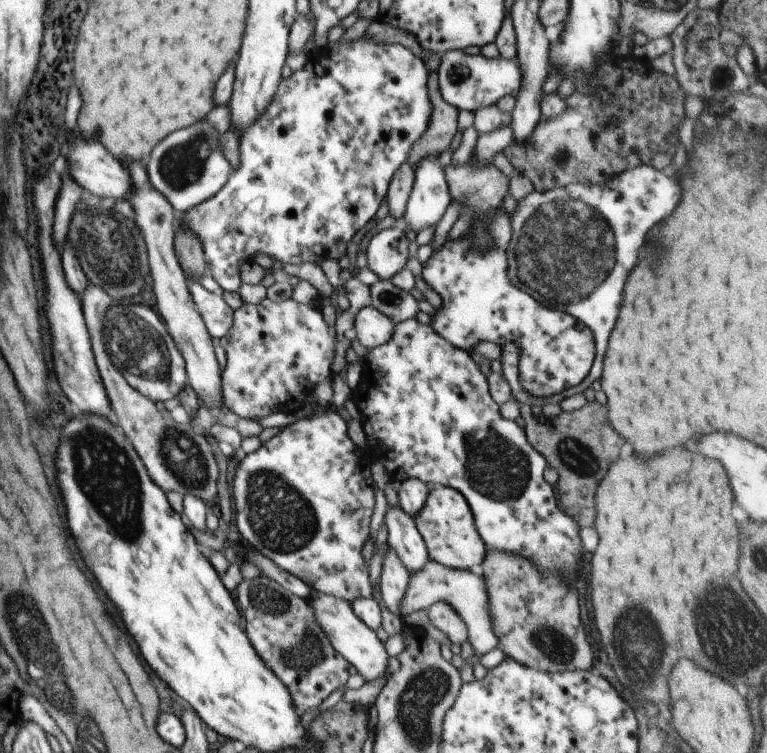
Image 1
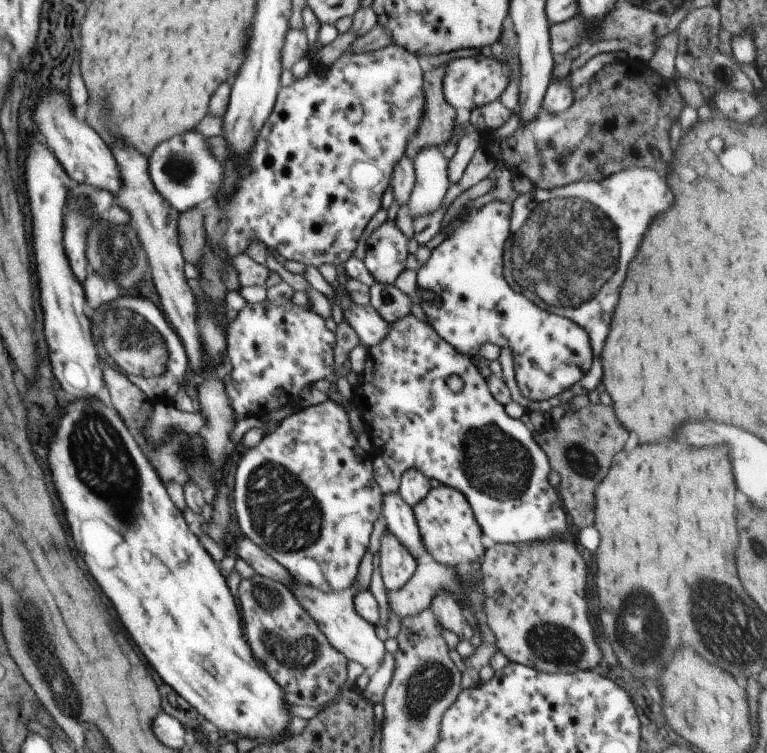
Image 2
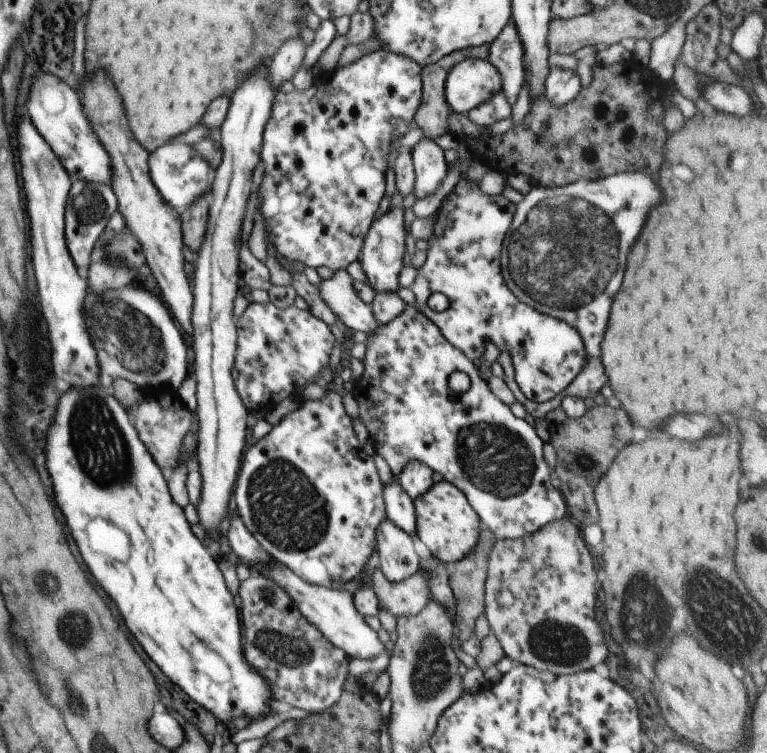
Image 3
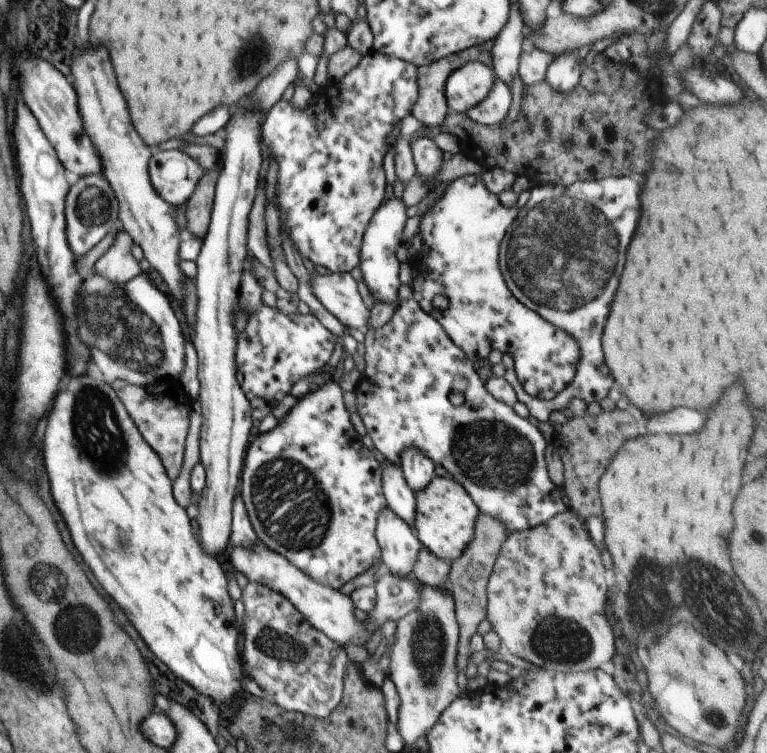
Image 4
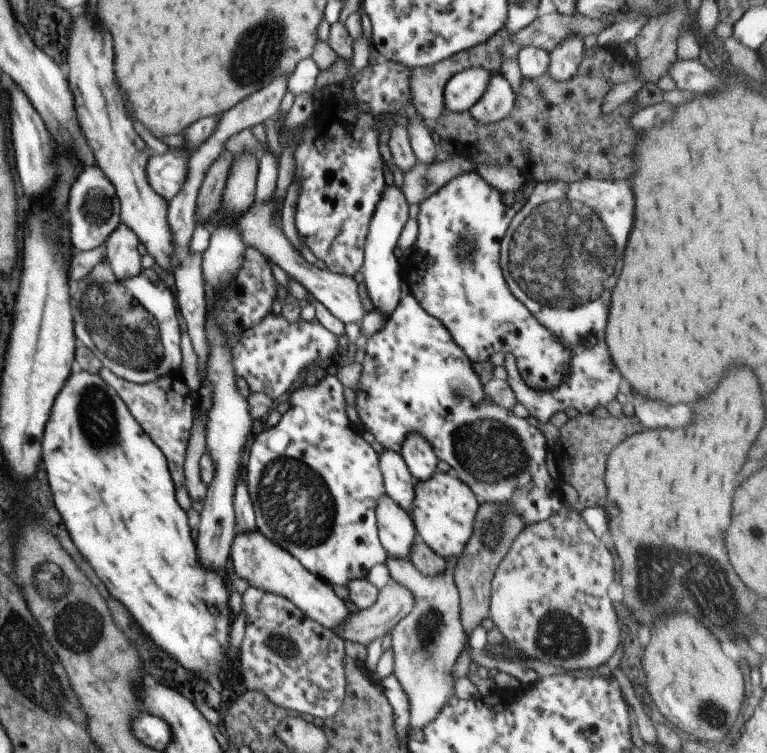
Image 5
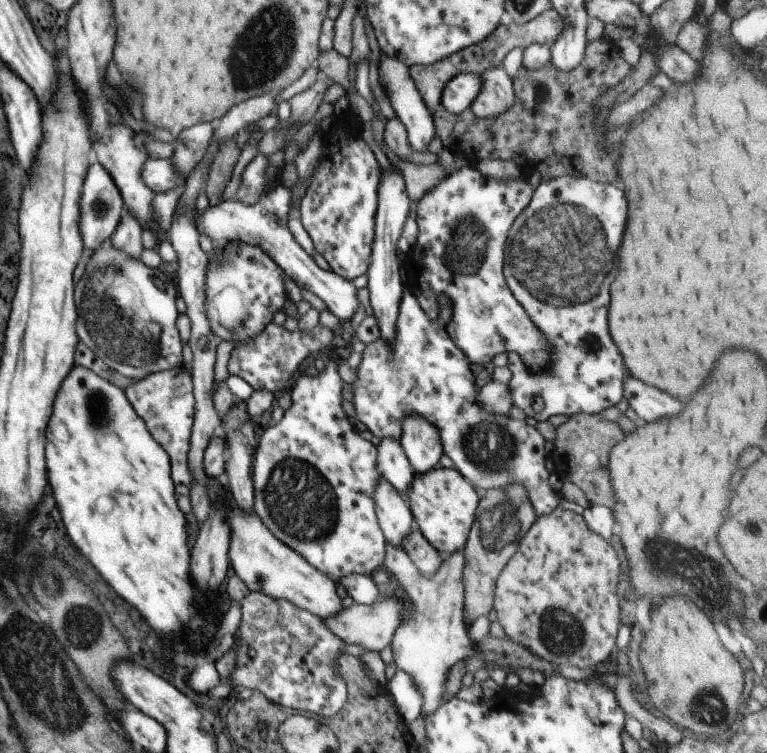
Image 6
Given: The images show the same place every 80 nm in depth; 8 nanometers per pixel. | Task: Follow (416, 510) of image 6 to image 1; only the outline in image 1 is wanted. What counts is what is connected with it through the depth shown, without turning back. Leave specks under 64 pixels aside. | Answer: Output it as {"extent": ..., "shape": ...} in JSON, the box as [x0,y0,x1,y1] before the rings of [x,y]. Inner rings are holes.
{"extent":[416,485,488,571],"shape":[[[437,485],[430,491],[424,506],[417,512],[416,523],[429,558],[438,564],[465,571],[474,564],[482,564],[488,548],[476,530],[468,501],[454,488]]]}

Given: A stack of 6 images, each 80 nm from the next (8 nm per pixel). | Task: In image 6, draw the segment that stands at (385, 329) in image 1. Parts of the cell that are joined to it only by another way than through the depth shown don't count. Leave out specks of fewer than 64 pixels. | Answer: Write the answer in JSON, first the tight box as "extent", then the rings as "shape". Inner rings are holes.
{"extent":[193,184,359,321],"shape":[[[276,184],[266,196],[251,207],[242,204],[238,200],[222,201],[210,205],[202,212],[197,213],[194,206],[193,221],[199,234],[208,236],[214,247],[224,246],[228,241],[240,241],[261,248],[301,289],[313,292],[326,304],[340,321],[351,320],[358,310],[359,300],[354,283],[342,278],[334,271],[325,271],[318,267],[310,255],[298,245],[298,242],[288,229],[288,212],[292,202],[291,189]]]}

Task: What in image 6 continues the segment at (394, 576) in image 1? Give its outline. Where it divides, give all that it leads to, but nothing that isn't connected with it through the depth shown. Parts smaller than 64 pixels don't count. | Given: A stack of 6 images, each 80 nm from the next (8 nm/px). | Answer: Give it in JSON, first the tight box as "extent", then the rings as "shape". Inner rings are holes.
{"extent":[373,475,415,547],"shape":[[[380,475],[374,487],[373,499],[386,544],[402,547],[401,542],[415,522],[406,497],[399,495],[394,485]]]}

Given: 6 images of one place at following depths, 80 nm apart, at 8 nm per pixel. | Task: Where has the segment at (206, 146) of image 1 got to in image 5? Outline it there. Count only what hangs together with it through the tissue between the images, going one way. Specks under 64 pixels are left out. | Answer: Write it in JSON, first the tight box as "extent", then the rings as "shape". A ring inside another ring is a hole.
{"extent":[146,150,187,202],"shape":[[[178,150],[152,154],[146,167],[148,184],[168,202],[182,191],[187,174],[187,159]]]}

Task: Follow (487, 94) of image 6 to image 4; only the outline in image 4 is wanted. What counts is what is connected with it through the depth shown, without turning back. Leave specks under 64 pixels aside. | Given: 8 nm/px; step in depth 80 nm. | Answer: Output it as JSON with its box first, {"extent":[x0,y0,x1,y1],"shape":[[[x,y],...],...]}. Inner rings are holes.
{"extent":[466,76,512,126],"shape":[[[496,76],[488,96],[466,113],[478,124],[500,126],[504,118],[508,116],[510,106],[512,106],[512,93],[509,86]]]}

